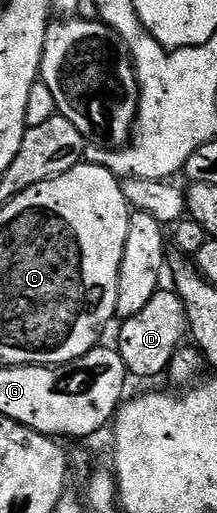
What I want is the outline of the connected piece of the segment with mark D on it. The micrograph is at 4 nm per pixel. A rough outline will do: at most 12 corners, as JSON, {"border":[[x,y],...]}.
{"border":[[159,288],[121,319],[116,349],[127,375],[170,369],[188,338],[186,309]]}

